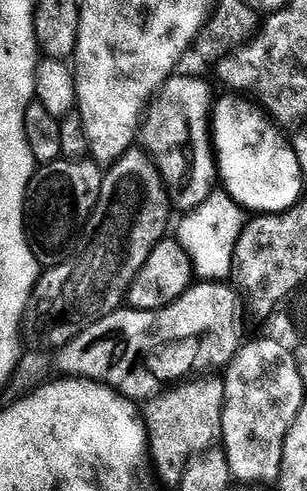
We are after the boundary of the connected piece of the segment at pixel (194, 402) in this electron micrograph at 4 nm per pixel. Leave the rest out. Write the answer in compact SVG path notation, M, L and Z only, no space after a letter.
M199 379L196 383L191 382L172 386L158 399L150 400L151 423L147 427L155 427L155 443L159 443L159 455L171 455L171 469L182 468L200 453L214 448L220 442L224 430L224 411L227 408L227 388L224 380Z

